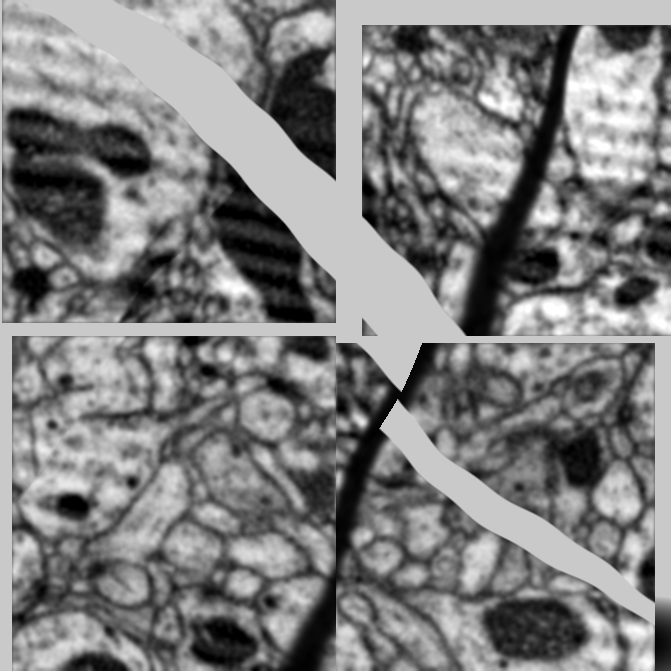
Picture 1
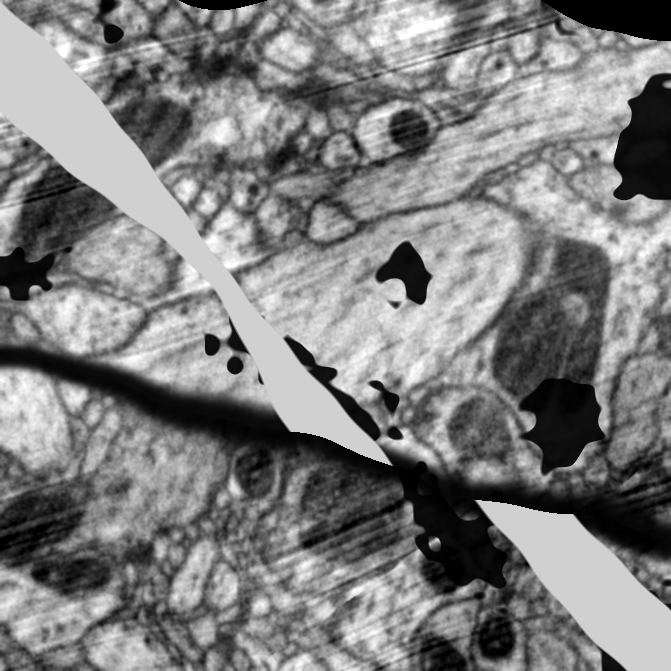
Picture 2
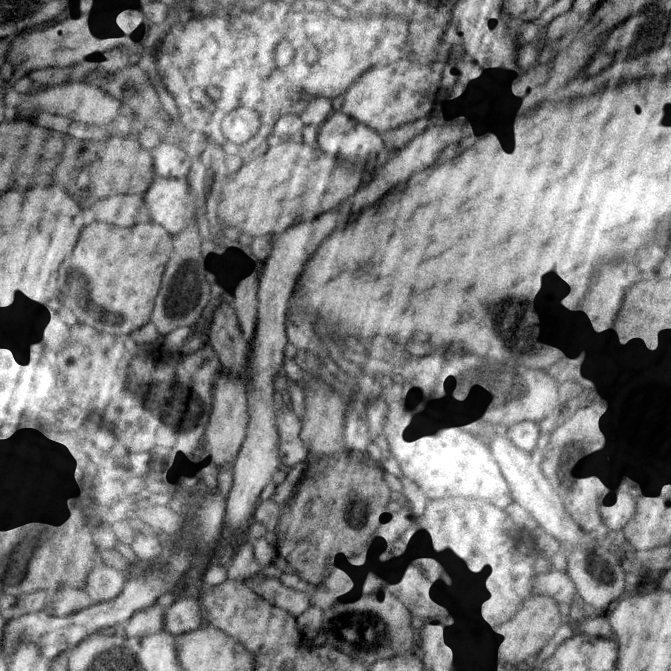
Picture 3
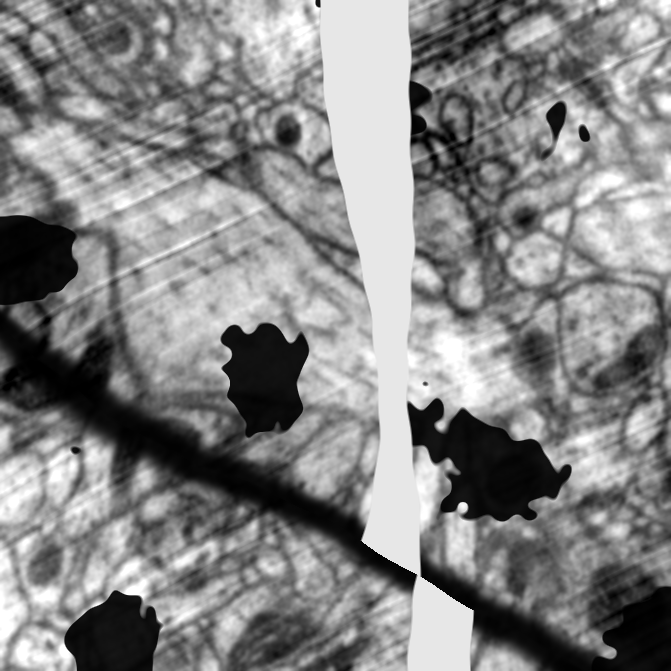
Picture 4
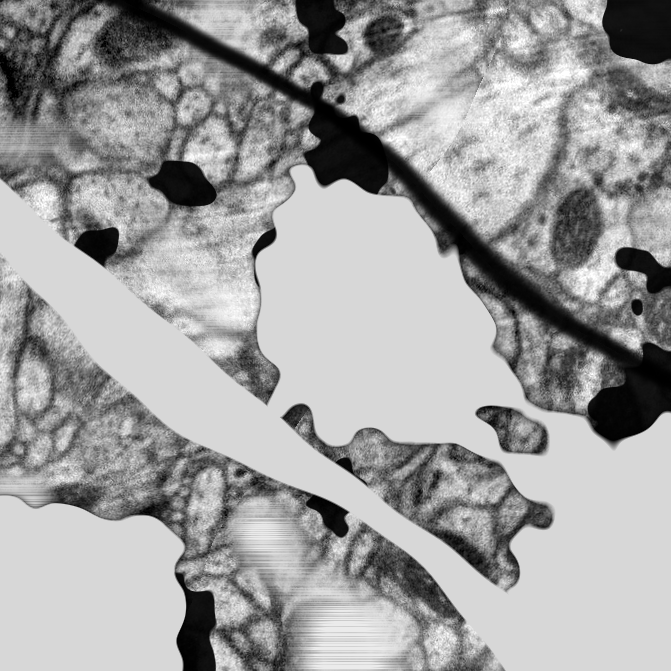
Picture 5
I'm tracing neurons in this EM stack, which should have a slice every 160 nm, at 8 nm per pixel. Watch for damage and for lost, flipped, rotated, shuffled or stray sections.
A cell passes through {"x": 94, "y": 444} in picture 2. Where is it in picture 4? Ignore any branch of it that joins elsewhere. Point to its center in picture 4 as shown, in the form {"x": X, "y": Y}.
{"x": 527, "y": 426}

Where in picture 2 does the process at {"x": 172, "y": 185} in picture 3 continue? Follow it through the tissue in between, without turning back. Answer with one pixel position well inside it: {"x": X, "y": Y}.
{"x": 231, "y": 241}

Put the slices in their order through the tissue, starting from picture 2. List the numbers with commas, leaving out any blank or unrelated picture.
2, 5, 4, 3, 1

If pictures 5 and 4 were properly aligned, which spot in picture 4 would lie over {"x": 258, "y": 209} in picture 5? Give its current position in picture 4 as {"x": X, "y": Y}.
{"x": 454, "y": 309}

